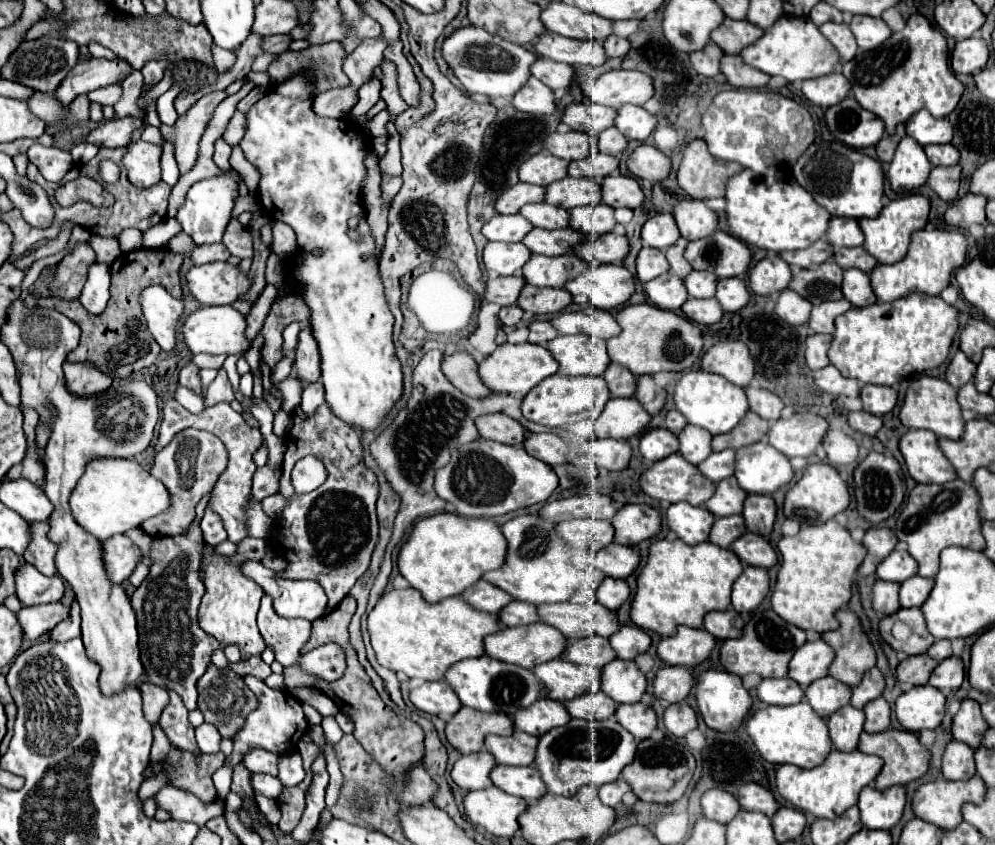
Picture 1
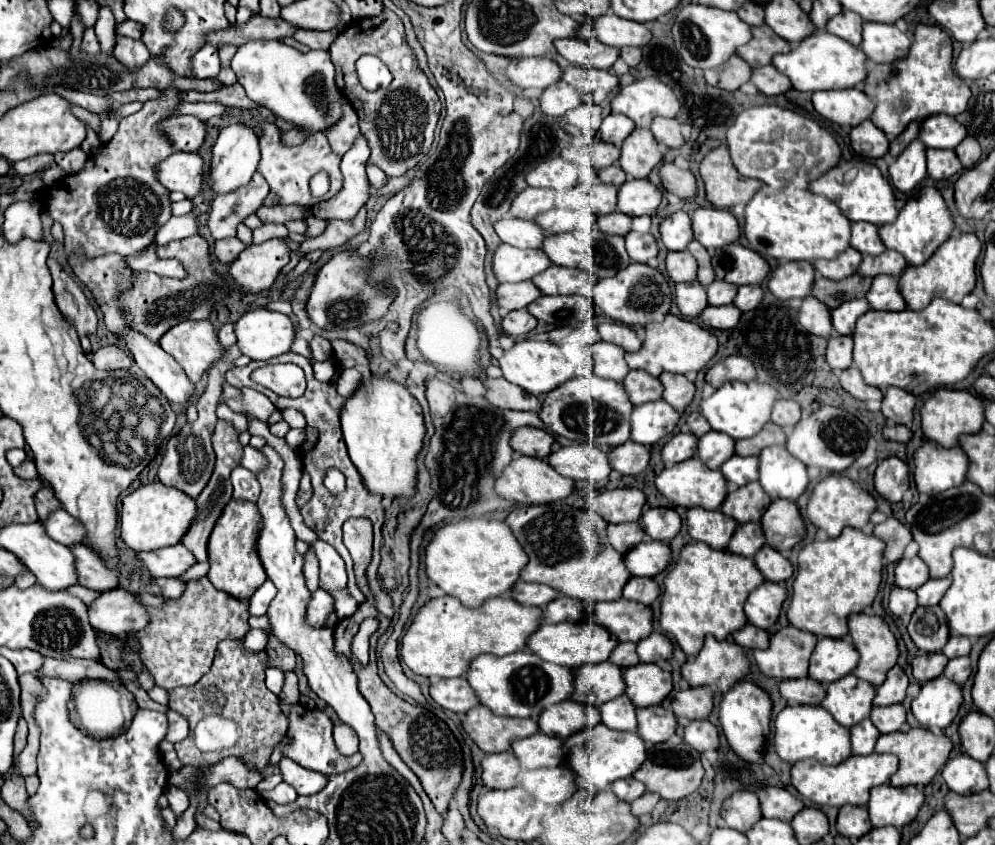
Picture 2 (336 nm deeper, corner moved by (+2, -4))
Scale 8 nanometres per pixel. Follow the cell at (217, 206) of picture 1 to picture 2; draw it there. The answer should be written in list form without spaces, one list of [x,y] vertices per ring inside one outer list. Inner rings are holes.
[[[229,125],[229,127],[221,129],[221,133],[213,145],[209,189],[213,191],[213,195],[227,195],[231,191],[237,191],[245,183],[249,183],[249,179],[257,171],[259,161],[261,161],[259,139],[249,125]]]

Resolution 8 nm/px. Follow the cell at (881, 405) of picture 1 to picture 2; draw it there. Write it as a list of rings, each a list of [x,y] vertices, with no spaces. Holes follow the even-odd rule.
[[[887,387],[883,391],[883,403],[881,403],[881,413],[885,415],[885,419],[891,419],[895,423],[901,425],[911,425],[913,421],[913,409],[915,409],[917,399],[897,387]]]

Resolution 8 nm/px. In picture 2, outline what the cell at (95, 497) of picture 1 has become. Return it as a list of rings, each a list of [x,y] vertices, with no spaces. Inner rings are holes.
[[[159,481],[141,485],[123,499],[121,507],[121,539],[133,551],[153,551],[167,545],[177,545],[191,519],[195,517],[195,501],[175,487],[167,487]]]

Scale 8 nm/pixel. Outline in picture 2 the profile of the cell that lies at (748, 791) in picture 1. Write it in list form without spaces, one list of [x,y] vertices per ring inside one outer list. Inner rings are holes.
[[[763,787],[757,791],[763,817],[791,821],[803,809],[803,803],[783,787]]]

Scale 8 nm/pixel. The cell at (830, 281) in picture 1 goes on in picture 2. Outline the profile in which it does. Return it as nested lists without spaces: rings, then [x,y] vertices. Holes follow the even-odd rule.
[[[817,275],[815,283],[811,287],[811,295],[815,299],[819,299],[821,303],[825,303],[829,309],[835,309],[845,301],[863,297],[865,291],[869,289],[869,285],[871,285],[871,279],[861,277],[861,275],[851,275],[841,281],[831,281],[831,279]]]

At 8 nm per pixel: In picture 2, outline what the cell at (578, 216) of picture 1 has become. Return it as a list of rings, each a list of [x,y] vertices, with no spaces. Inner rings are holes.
[[[613,211],[609,215],[599,215],[597,217],[597,227],[603,233],[613,233],[613,235],[627,235],[629,227],[631,227],[631,217],[621,213],[621,211]]]

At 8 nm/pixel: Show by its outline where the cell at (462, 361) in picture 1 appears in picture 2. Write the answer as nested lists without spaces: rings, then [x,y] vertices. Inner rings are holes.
[[[483,379],[483,385],[487,387],[485,399],[501,409],[515,409],[515,411],[539,411],[541,403],[535,395],[525,393],[521,387],[509,383],[507,379]]]

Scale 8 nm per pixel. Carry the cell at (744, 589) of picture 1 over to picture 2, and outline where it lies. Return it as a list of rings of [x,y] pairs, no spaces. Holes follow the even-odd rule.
[[[763,581],[755,591],[749,593],[745,601],[745,615],[749,623],[759,629],[769,629],[777,621],[785,599],[787,599],[785,587],[771,581]]]

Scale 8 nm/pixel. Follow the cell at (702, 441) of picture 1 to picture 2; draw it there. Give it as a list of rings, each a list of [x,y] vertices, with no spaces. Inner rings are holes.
[[[719,431],[705,433],[697,443],[697,455],[709,469],[719,469],[723,461],[733,455],[735,441],[729,435],[721,435]]]

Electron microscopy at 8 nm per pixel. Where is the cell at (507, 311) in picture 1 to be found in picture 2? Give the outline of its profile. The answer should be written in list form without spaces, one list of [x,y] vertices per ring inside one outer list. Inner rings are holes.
[[[525,309],[511,311],[501,319],[501,329],[513,337],[529,333],[531,329],[535,329],[535,325],[537,325],[537,319],[533,319]]]

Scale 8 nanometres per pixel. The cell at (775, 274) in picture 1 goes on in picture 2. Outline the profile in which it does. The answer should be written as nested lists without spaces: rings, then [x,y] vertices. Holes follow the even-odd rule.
[[[787,261],[777,265],[777,269],[769,277],[769,291],[777,299],[793,299],[807,297],[809,287],[813,285],[815,271],[809,261]]]

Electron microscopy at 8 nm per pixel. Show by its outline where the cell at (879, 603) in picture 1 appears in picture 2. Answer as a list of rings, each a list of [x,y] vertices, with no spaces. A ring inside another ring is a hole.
[[[895,587],[889,595],[889,609],[893,615],[911,615],[917,607],[917,595],[913,589],[899,589]]]

